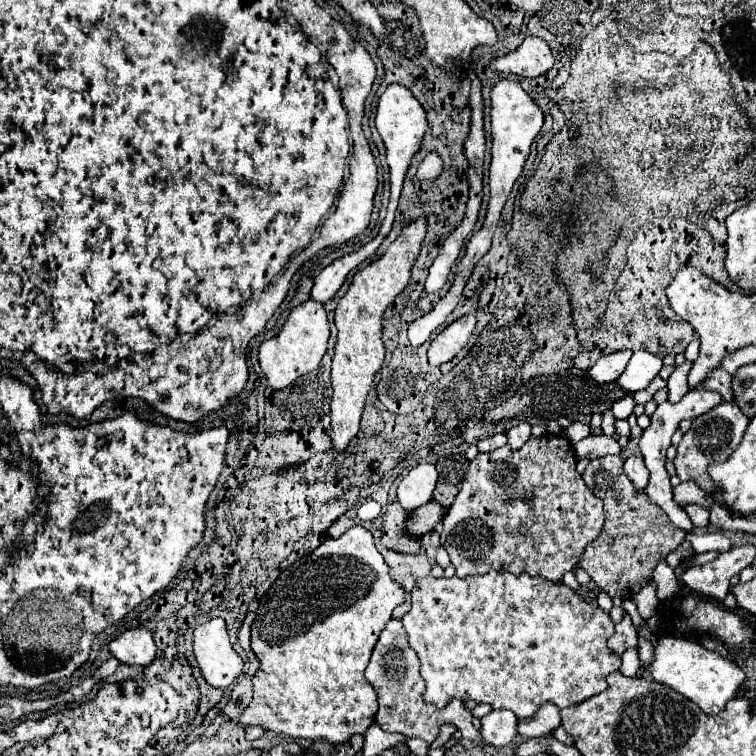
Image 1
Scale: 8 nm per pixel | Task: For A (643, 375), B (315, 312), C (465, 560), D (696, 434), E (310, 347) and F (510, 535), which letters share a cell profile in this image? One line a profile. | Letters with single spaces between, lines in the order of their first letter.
A
B E
C F
D

